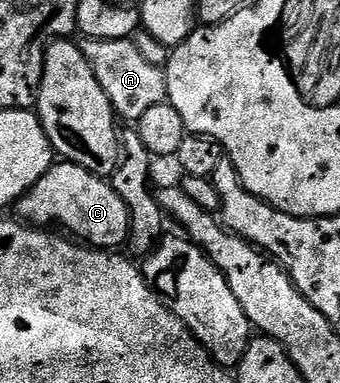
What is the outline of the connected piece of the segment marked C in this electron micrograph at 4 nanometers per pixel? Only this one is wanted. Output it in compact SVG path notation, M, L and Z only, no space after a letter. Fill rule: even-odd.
M65 159L50 166L48 172L16 202L17 209L17 216L23 222L35 227L50 227L53 221L59 221L75 233L75 238L83 237L78 239L95 249L114 251L130 239L128 207L124 207L124 199L116 195L113 184Z

